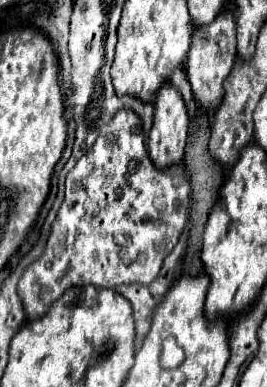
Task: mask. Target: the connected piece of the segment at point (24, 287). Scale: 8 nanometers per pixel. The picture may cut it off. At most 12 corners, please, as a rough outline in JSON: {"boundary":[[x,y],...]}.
{"boundary":[[119,110],[67,176],[19,280],[41,318],[73,286],[149,284],[189,214]]}

